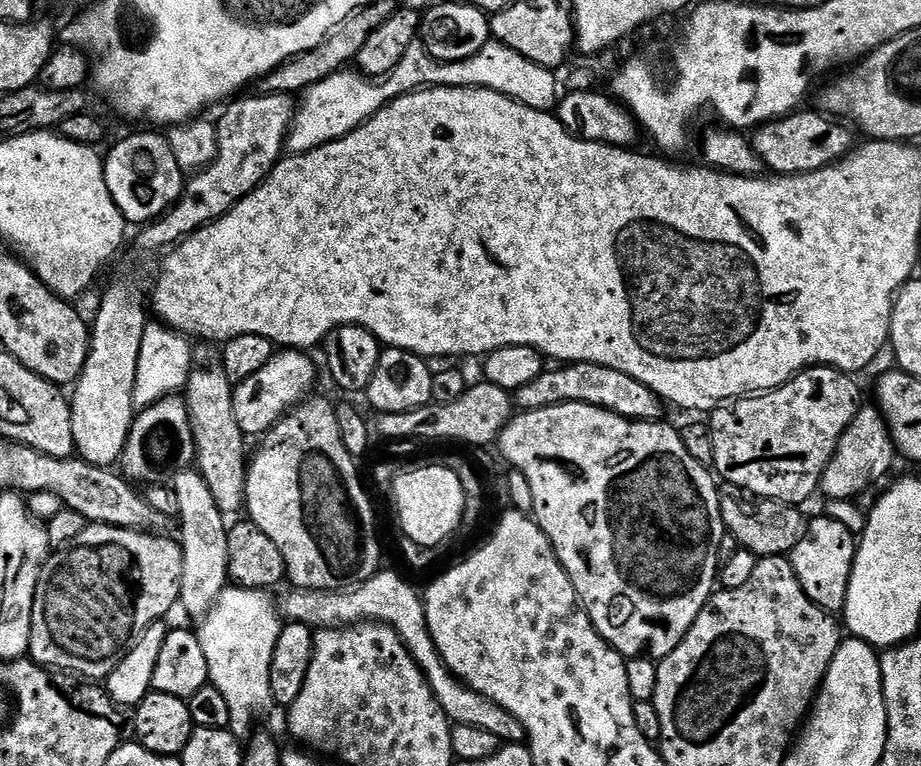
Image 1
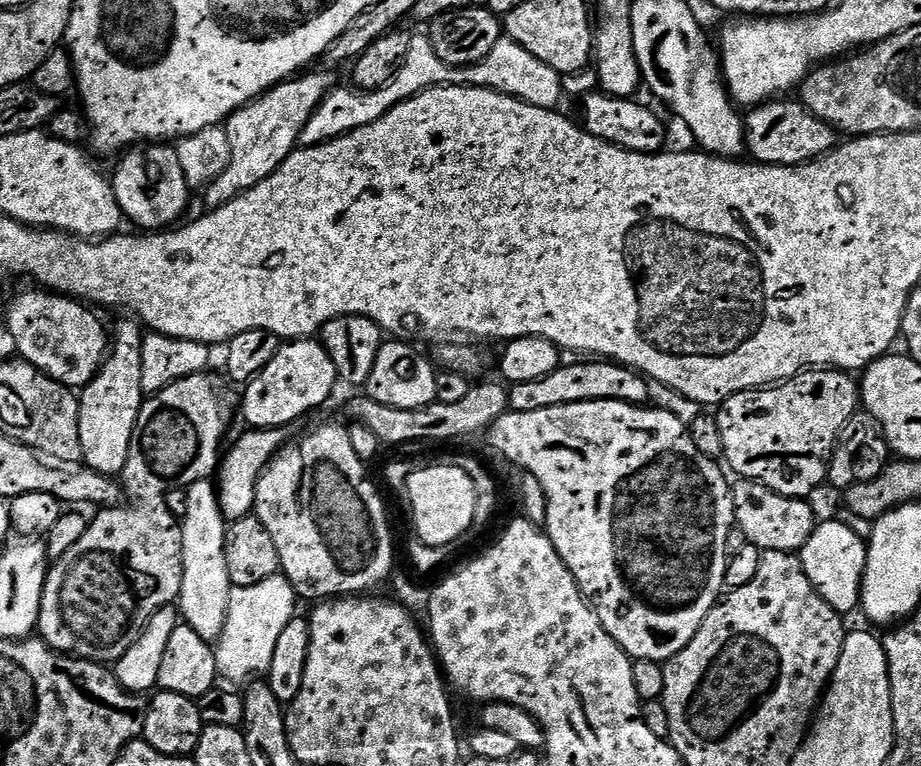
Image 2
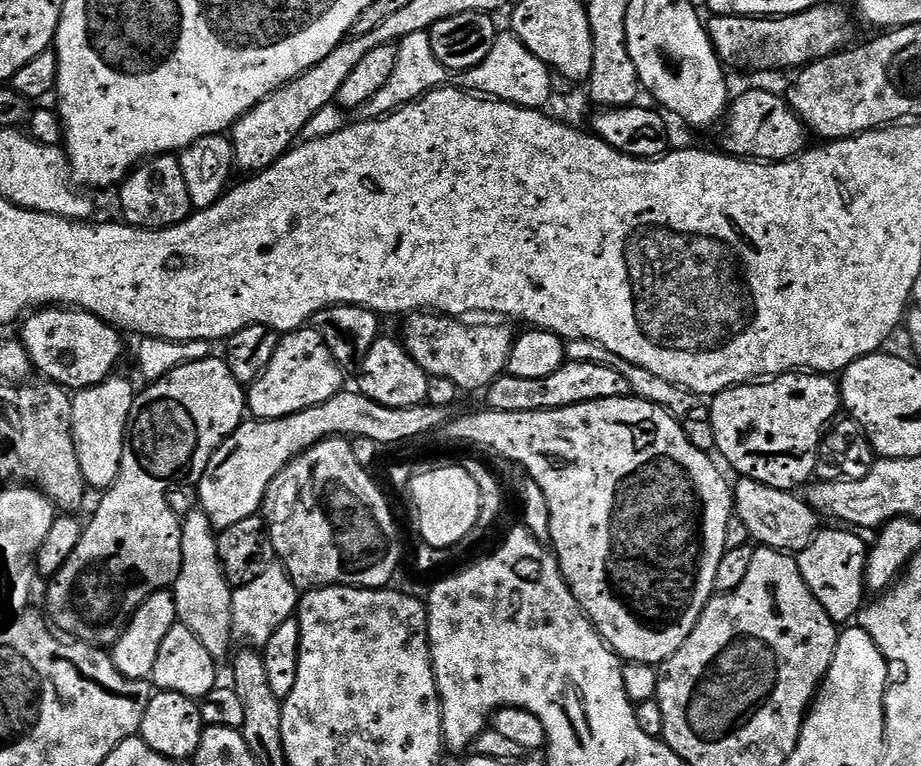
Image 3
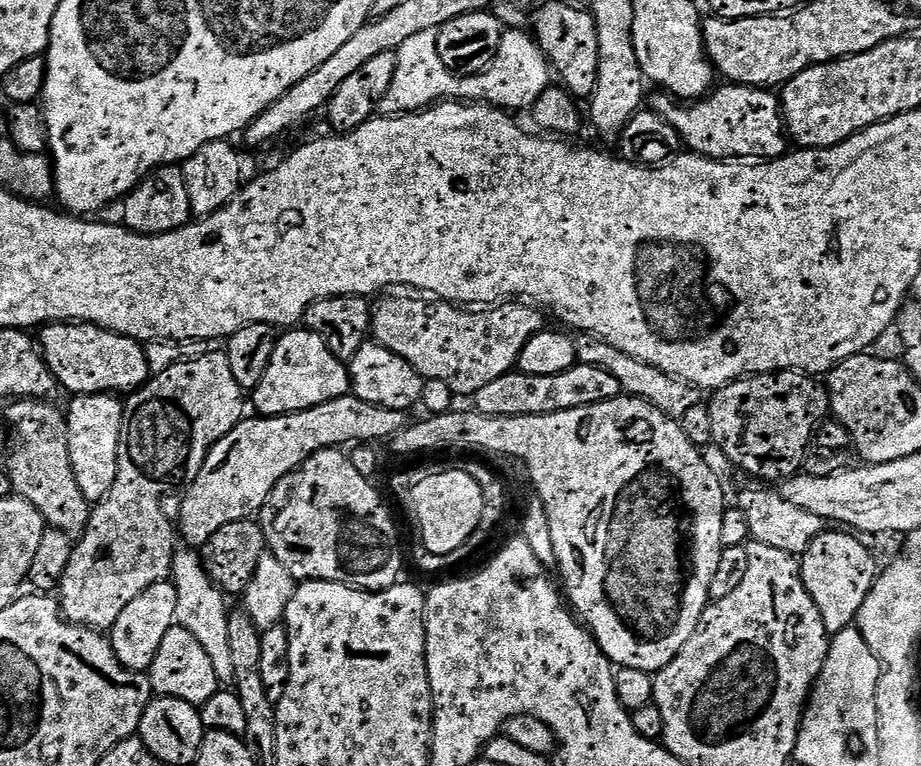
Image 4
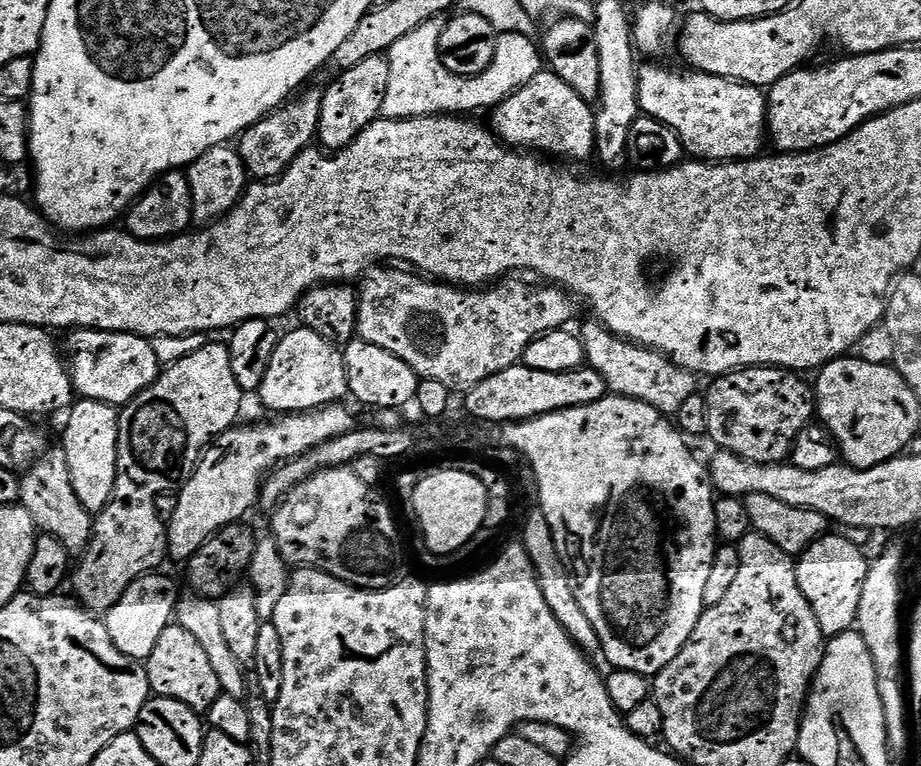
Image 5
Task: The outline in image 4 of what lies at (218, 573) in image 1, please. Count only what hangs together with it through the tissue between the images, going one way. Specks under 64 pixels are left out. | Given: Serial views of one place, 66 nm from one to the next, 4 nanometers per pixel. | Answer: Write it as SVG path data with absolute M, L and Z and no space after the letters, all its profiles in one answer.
M182 546L177 549L172 573L173 583L178 590L178 607L175 611L177 625L190 630L194 638L202 643L218 678L222 682L233 681L235 668L228 639L230 608L226 606L224 592L211 579L201 553L193 547Z

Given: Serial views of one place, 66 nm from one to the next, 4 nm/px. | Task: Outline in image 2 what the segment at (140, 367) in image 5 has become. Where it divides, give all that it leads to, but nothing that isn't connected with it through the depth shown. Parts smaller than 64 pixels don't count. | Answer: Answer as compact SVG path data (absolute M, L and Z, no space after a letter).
M47 290L35 291L22 293L8 308L8 332L20 351L17 353L59 384L65 384L73 390L87 388L88 383L96 377L96 373L101 371L105 357L110 351L109 333L108 336L104 333L103 322L92 313L95 311L81 301Z

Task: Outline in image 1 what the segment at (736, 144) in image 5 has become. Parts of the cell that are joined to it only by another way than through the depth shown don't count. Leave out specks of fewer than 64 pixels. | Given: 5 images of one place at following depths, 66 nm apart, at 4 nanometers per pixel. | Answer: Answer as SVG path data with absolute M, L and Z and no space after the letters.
M797 110L783 120L763 125L755 133L754 151L769 169L773 168L773 173L795 174L822 170L851 156L857 147L856 136L848 129L851 127L847 123L819 111L804 111Z

